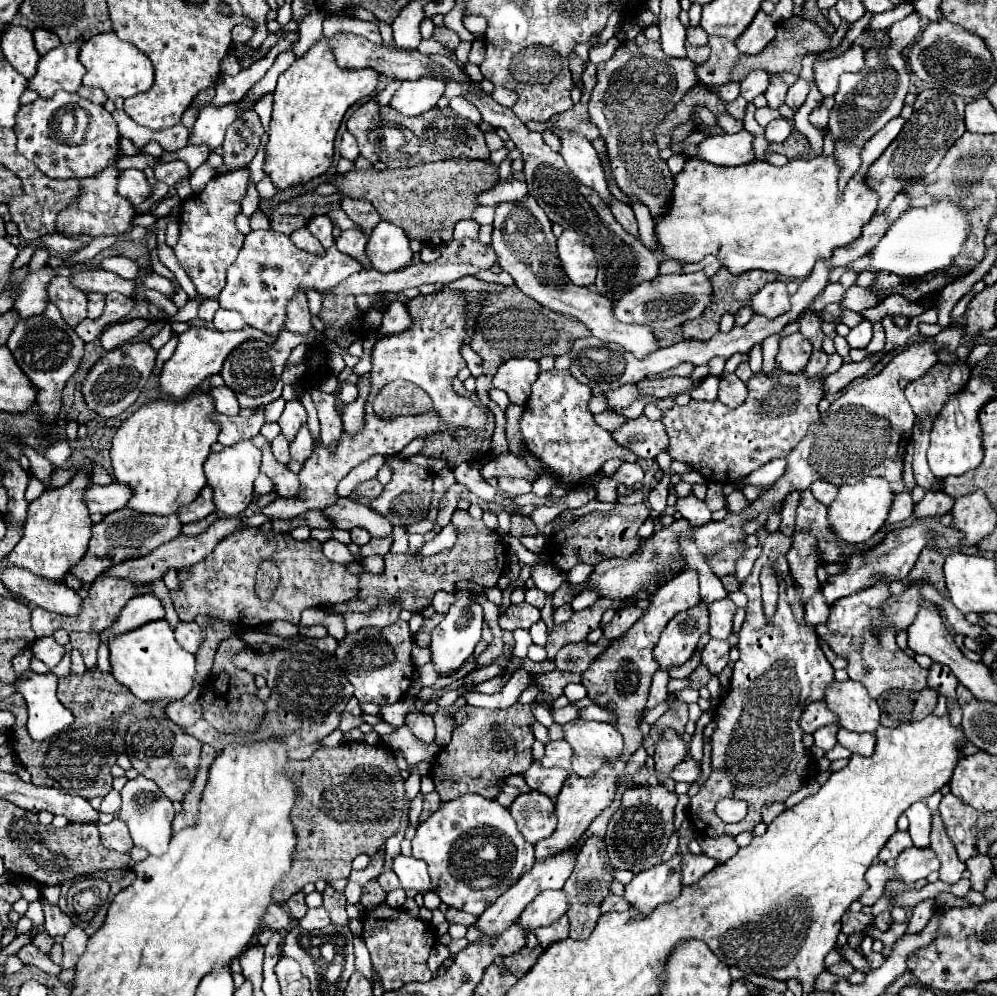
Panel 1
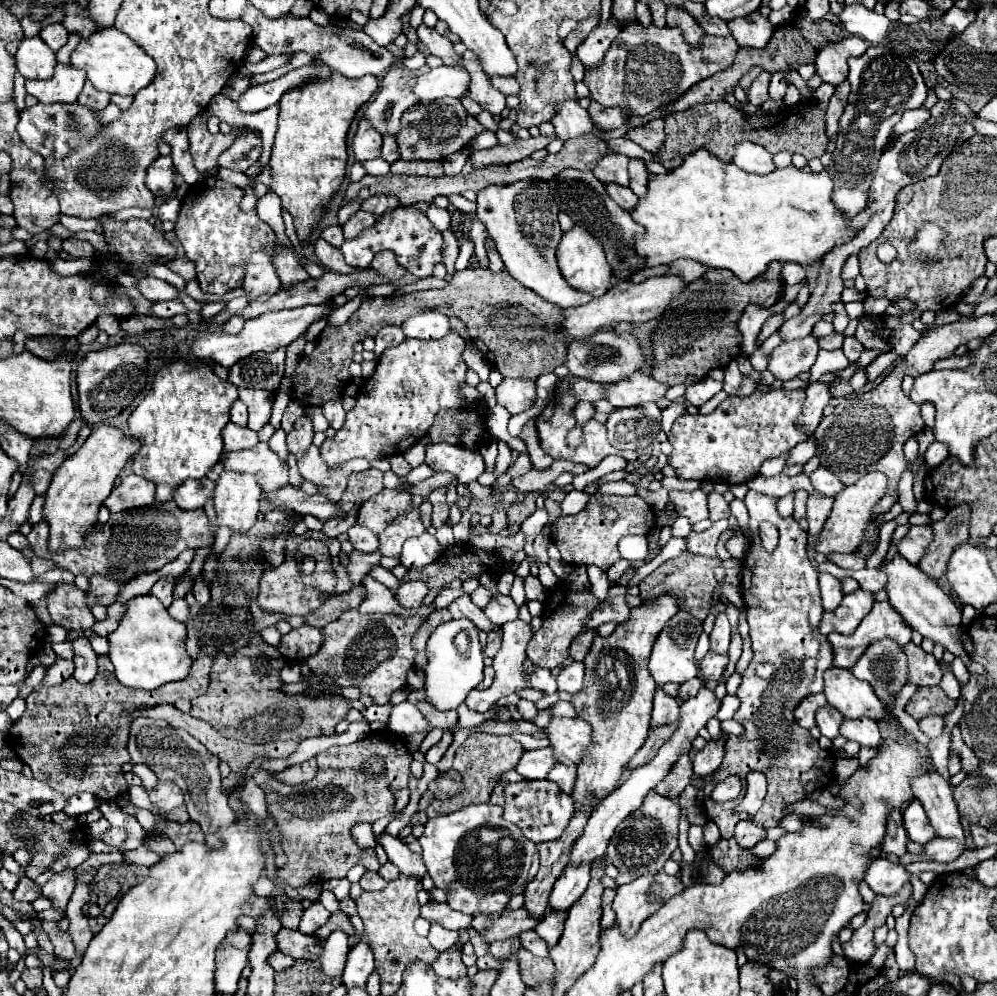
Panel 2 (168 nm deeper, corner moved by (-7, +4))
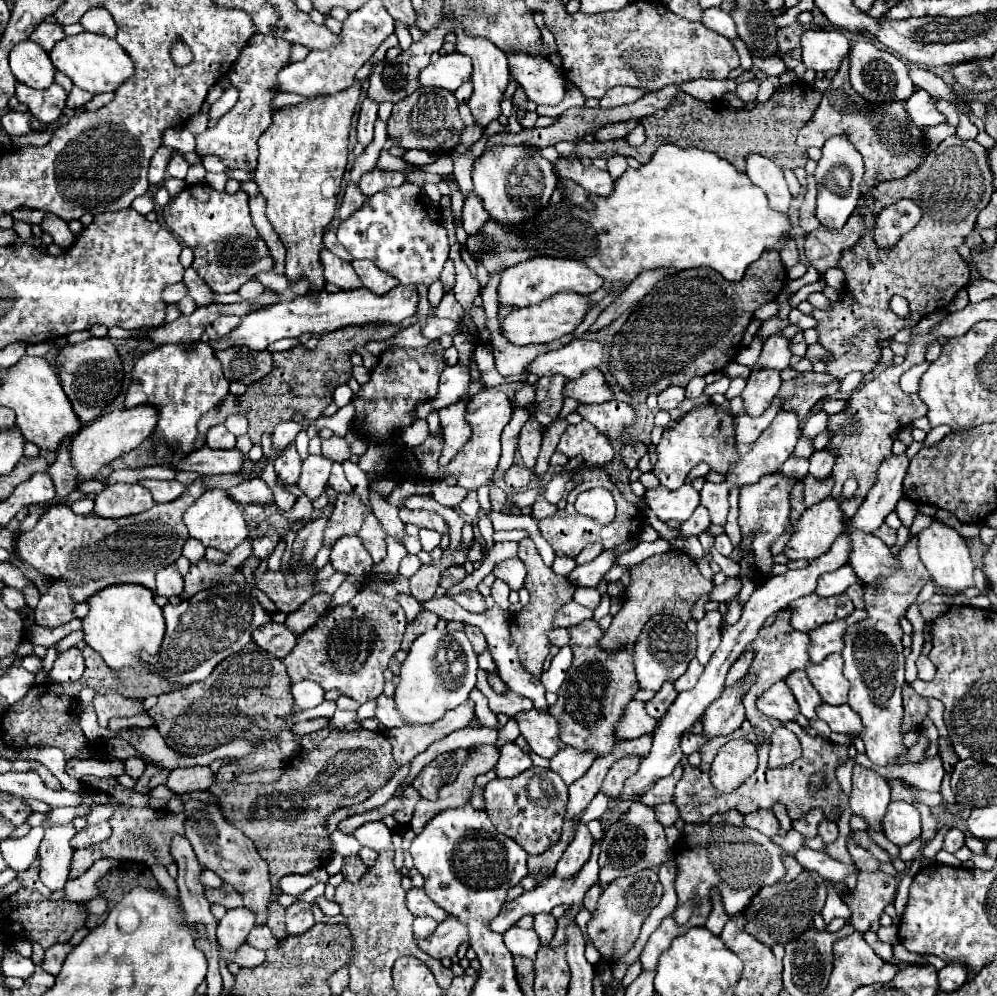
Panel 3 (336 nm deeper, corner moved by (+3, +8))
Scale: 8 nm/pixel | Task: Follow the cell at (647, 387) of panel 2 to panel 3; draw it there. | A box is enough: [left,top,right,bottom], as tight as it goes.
[565,370,611,404]

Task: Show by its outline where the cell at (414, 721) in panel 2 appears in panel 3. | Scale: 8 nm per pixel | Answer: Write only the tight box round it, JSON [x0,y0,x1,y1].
[375,694,403,728]

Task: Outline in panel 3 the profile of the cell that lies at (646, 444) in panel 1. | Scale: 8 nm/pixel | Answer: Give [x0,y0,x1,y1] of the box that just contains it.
[575,402,635,438]

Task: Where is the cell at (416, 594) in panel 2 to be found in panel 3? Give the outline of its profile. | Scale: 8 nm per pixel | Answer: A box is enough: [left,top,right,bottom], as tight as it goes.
[409,544,467,602]

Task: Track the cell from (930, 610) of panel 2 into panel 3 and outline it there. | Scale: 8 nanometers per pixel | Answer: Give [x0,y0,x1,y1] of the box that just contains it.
[849,530,899,584]

